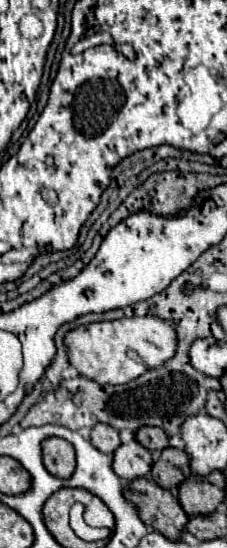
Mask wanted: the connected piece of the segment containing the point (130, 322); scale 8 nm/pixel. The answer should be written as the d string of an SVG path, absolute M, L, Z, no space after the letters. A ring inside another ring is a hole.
M132 316L112 322L94 322L78 326L66 334L70 364L86 378L98 384L128 384L142 376L146 368L164 366L178 348L178 332L172 320L158 316Z

